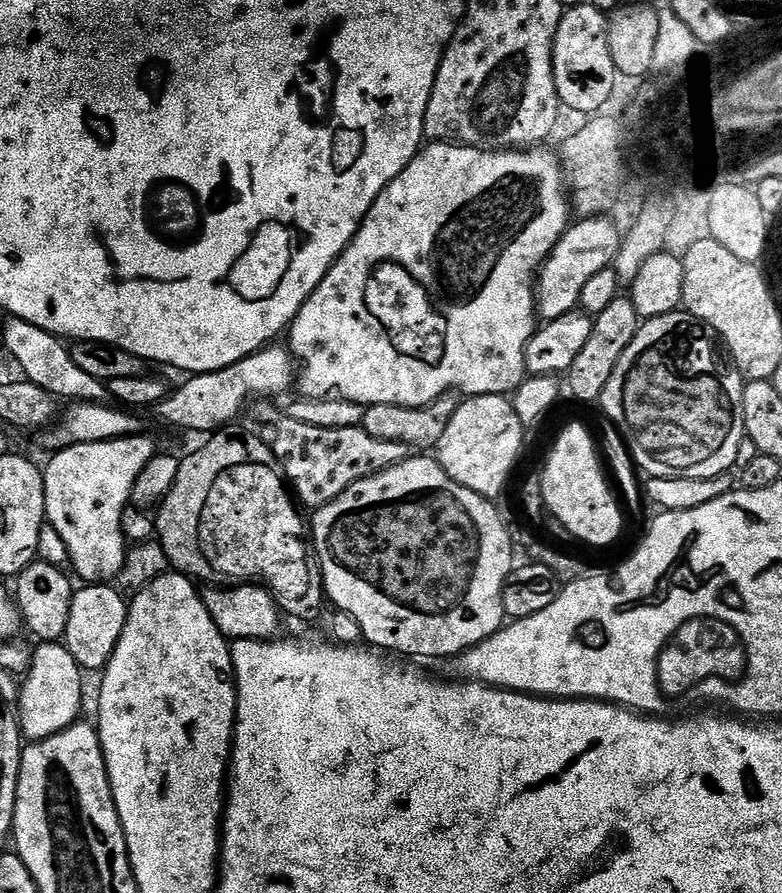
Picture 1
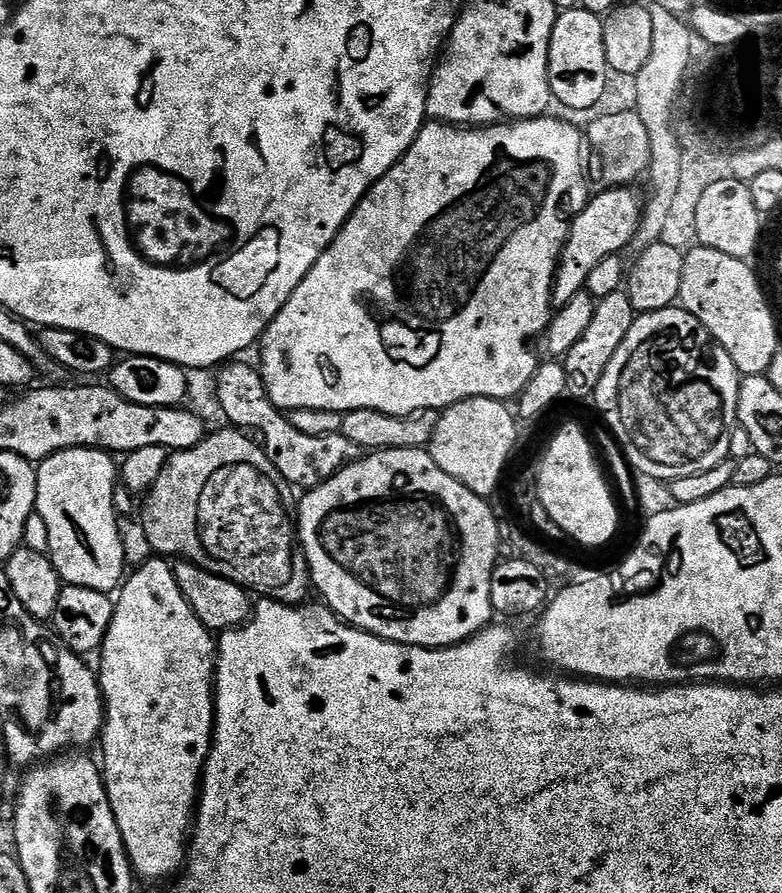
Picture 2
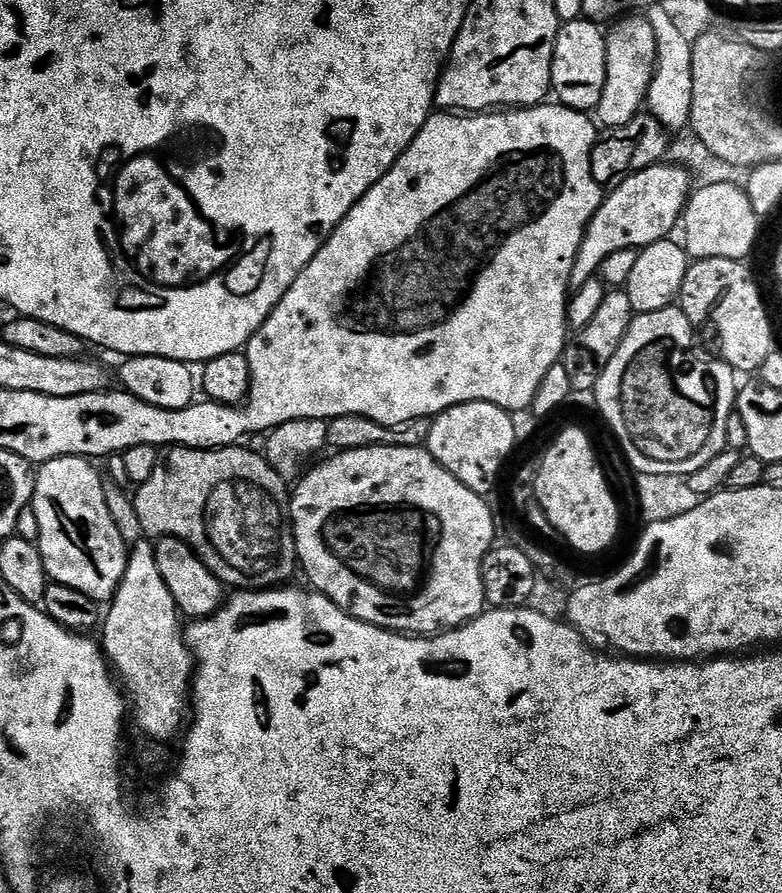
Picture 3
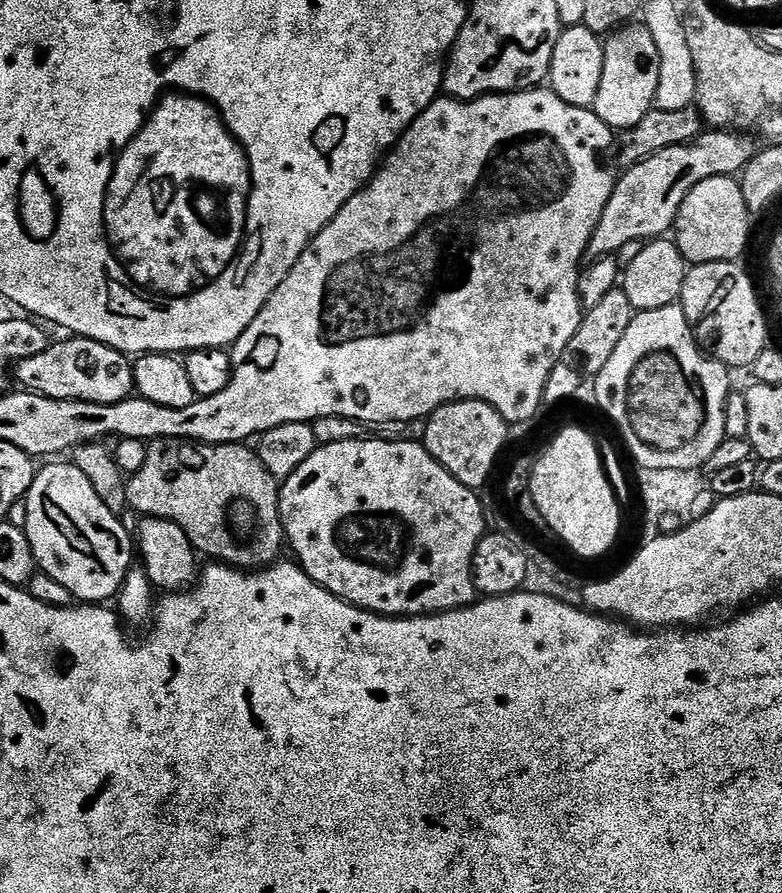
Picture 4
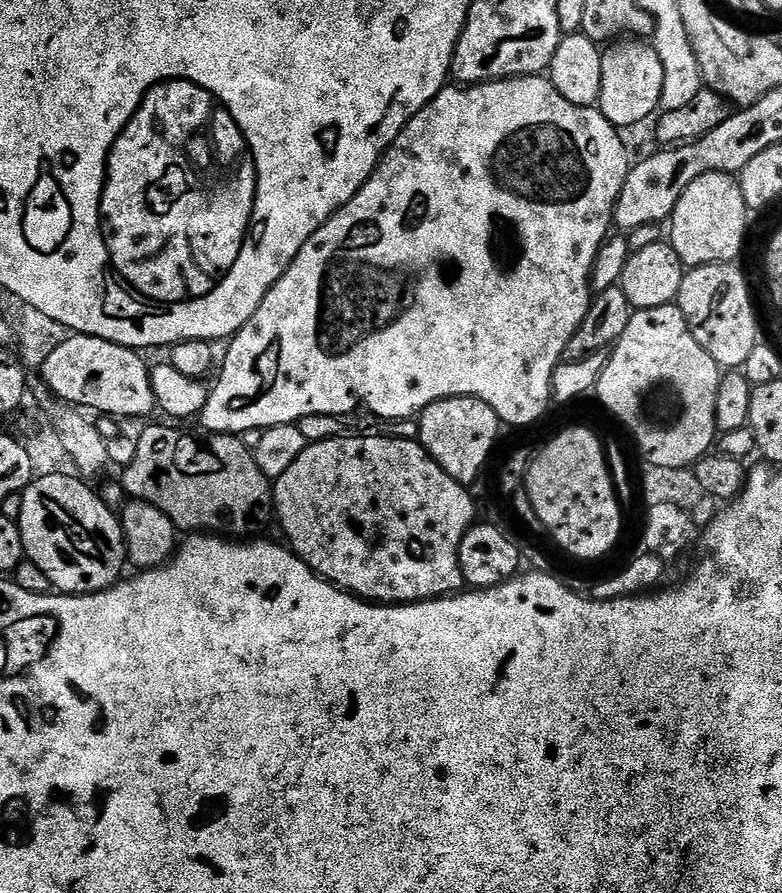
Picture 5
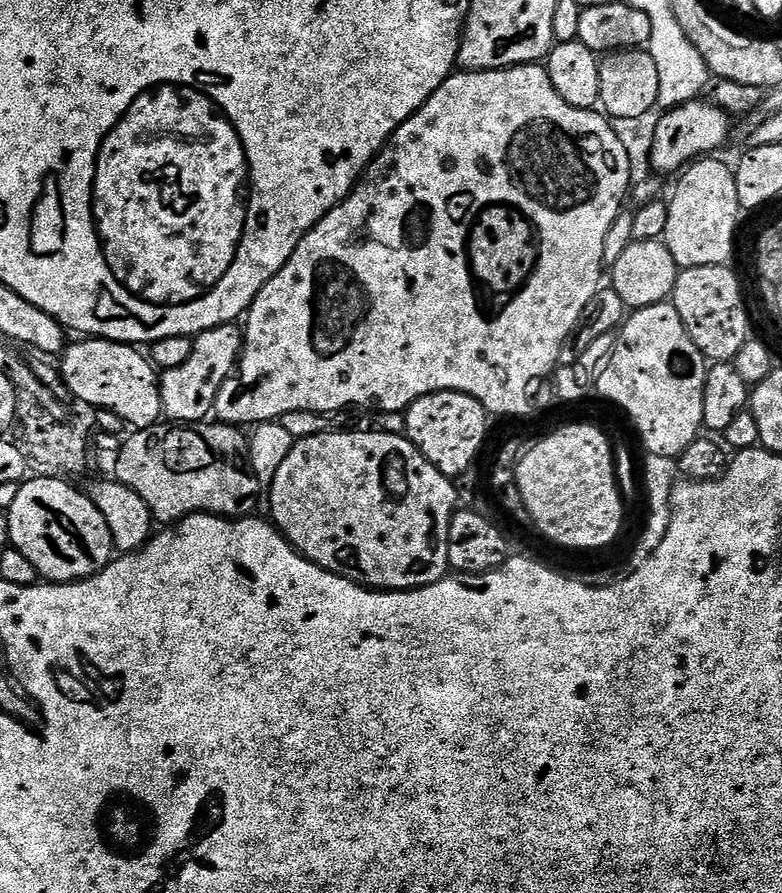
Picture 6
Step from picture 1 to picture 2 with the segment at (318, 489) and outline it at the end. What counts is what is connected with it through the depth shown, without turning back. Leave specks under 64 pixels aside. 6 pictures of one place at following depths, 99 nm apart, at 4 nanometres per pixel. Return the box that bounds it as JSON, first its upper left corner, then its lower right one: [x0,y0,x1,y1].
[215,362,362,490]

